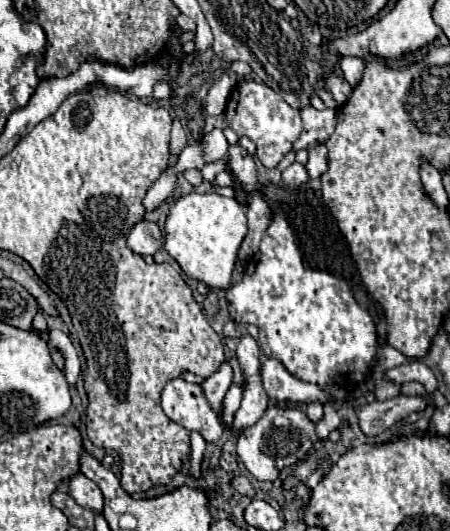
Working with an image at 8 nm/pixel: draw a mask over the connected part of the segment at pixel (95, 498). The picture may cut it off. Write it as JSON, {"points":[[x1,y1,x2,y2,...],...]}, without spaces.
{"points":[[74,474,68,478,68,494,84,508,90,508,94,512,100,512,104,506,102,500,102,490,98,488,96,482,88,480,84,474]]}

